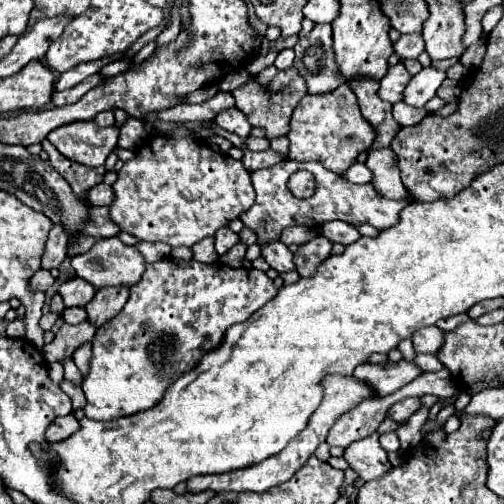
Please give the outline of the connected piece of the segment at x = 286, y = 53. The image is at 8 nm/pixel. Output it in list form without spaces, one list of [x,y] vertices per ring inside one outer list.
[[[283,50],[283,52],[279,52],[279,56],[277,56],[277,60],[275,60],[275,66],[277,66],[279,70],[287,70],[287,68],[293,66],[293,58],[295,58],[293,50]]]

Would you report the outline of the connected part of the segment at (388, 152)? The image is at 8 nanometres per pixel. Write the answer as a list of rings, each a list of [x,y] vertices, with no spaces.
[[[373,148],[367,158],[367,166],[373,170],[373,186],[389,200],[407,198],[403,182],[399,178],[399,166],[391,148]]]

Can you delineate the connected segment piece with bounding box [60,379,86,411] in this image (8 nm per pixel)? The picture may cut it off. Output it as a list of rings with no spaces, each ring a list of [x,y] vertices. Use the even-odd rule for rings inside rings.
[[[64,379],[60,384],[60,388],[70,397],[73,411],[85,407],[86,398],[81,386],[75,386],[75,384],[71,384],[71,382]]]

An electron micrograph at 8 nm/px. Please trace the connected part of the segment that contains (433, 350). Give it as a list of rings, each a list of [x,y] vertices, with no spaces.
[[[437,326],[415,330],[415,334],[413,334],[415,352],[437,354],[437,350],[441,348],[441,344],[443,344],[443,330],[439,330]]]

